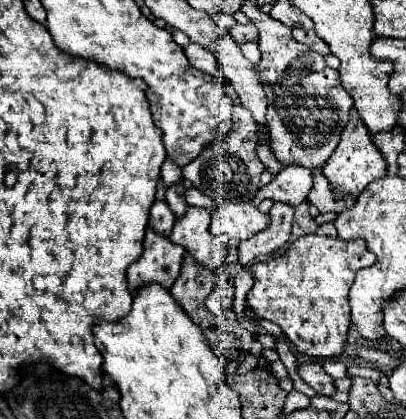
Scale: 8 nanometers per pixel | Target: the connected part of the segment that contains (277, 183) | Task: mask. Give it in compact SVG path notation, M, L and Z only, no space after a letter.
M292 165L292 167L284 167L268 185L264 185L256 193L251 201L258 205L264 199L272 199L272 201L298 205L306 199L310 187L312 187L312 169Z

